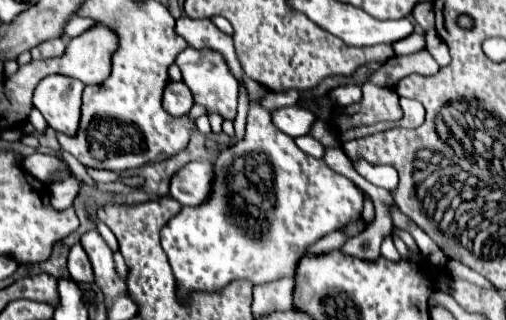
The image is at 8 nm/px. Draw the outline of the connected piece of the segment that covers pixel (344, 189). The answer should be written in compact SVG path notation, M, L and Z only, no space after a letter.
M181 16L177 20L175 30L193 48L213 48L221 52L235 78L243 80L249 90L245 138L225 148L213 162L213 186L207 200L195 208L183 206L181 212L173 216L169 224L161 230L161 244L169 256L177 282L177 300L185 304L191 292L219 292L233 280L251 280L253 286L259 286L293 276L299 258L307 252L309 246L313 246L325 234L341 230L347 224L361 218L365 192L359 186L355 186L349 178L333 172L323 160L299 150L291 136L283 134L273 126L271 112L257 106L257 100L265 96L267 88L243 74L243 68L233 48L233 38L221 32L211 18L195 20L189 16Z

